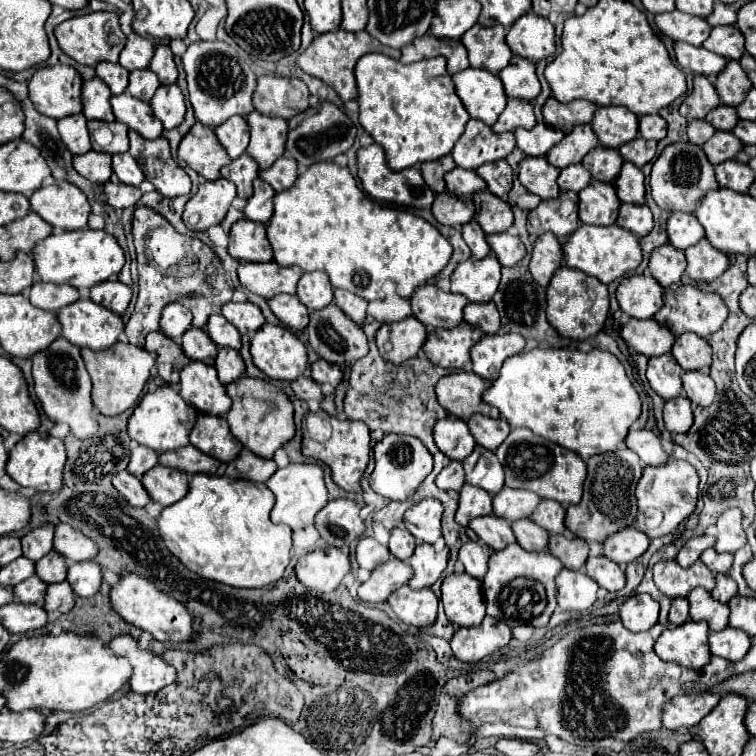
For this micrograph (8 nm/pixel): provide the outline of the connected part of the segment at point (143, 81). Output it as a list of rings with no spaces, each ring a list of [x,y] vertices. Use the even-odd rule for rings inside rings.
[[[135,70],[135,72],[131,72],[127,90],[135,98],[139,98],[143,102],[149,102],[157,88],[159,88],[159,78],[151,70]]]

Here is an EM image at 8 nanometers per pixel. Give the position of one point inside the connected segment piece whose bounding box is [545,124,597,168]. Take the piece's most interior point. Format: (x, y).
(581, 139)

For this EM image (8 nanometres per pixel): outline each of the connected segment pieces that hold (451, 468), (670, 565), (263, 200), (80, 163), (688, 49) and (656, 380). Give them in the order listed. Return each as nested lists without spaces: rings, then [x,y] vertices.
[[[449,462],[435,478],[437,488],[441,490],[461,490],[465,484],[465,474],[463,474],[463,464],[461,462]]]
[[[661,560],[653,566],[653,578],[657,588],[669,598],[687,596],[697,586],[709,592],[715,588],[715,576],[701,560],[689,568],[681,568],[675,560]]]
[[[255,178],[253,196],[247,202],[245,218],[253,220],[253,222],[267,224],[273,216],[273,196],[275,196],[275,190],[265,180]]]
[[[87,152],[87,154],[81,154],[81,156],[75,156],[73,158],[73,166],[75,170],[95,182],[95,184],[105,184],[111,180],[113,176],[113,170],[111,170],[111,154],[103,154],[103,152]]]
[[[675,42],[675,58],[679,68],[685,68],[703,76],[719,74],[727,64],[723,56],[709,52],[703,46],[691,46],[685,42]]]
[[[671,354],[649,358],[647,380],[663,400],[673,400],[681,394],[681,366]]]

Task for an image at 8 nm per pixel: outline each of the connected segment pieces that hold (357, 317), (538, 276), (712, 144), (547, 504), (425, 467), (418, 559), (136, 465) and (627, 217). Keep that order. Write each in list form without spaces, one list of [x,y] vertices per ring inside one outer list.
[[[335,290],[335,304],[357,324],[361,324],[367,316],[367,300],[347,290]]]
[[[543,234],[537,238],[531,262],[529,262],[529,272],[533,280],[541,286],[547,286],[553,272],[563,264],[563,250],[555,234]]]
[[[717,132],[703,146],[703,150],[707,154],[707,160],[713,166],[717,166],[721,162],[727,162],[727,160],[733,160],[741,148],[743,148],[743,144],[739,142],[739,138],[735,138],[733,132]]]
[[[541,500],[535,508],[535,514],[531,514],[531,520],[545,528],[549,534],[563,534],[565,532],[565,508],[555,500]]]
[[[387,434],[381,442],[375,444],[373,456],[375,456],[375,470],[369,480],[371,488],[389,500],[409,498],[409,494],[413,494],[417,490],[417,486],[425,480],[425,476],[433,470],[433,458],[431,458],[429,450],[415,436]]]
[[[419,544],[415,548],[415,554],[409,558],[409,564],[413,566],[413,578],[409,580],[409,586],[419,588],[431,588],[435,580],[443,574],[447,568],[449,550],[435,550],[431,544]]]
[[[137,446],[131,452],[131,462],[129,462],[129,472],[135,474],[137,478],[141,478],[147,470],[151,470],[153,466],[157,466],[159,462],[159,454],[147,446]]]
[[[621,204],[619,208],[619,218],[617,224],[635,236],[643,238],[653,230],[653,214],[649,206],[631,206],[631,204]]]

